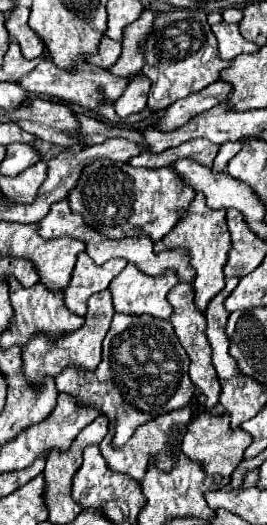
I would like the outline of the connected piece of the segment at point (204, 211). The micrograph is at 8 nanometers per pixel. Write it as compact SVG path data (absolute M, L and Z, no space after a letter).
M201 193L195 195L195 199L189 203L189 207L183 211L181 219L175 223L175 229L169 231L169 235L165 235L163 239L159 239L157 243L153 243L155 251L159 253L161 249L177 249L177 247L185 247L191 253L191 265L197 271L195 281L193 281L193 289L195 289L195 305L205 311L209 301L225 287L225 275L223 275L223 267L227 263L229 257L229 229L225 223L225 211L221 209L209 209L205 205L205 197Z

